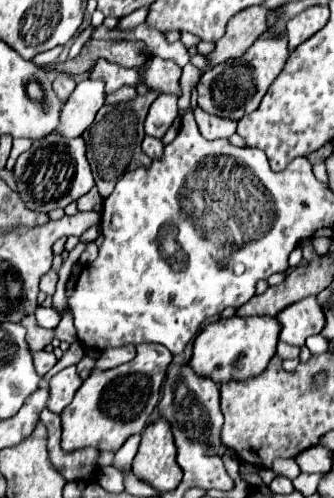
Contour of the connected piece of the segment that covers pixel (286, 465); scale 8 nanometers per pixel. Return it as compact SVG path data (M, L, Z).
M294 458L276 459L272 464L272 470L288 478L296 478L300 474L300 466L296 464Z

